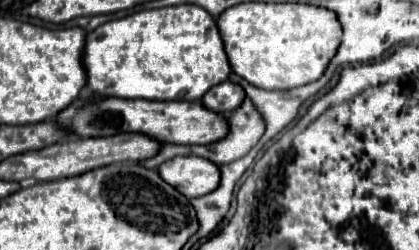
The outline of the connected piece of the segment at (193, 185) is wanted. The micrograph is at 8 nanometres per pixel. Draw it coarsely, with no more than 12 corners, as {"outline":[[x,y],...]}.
{"outline":[[176,156],[158,168],[188,198],[218,188],[218,166]]}

